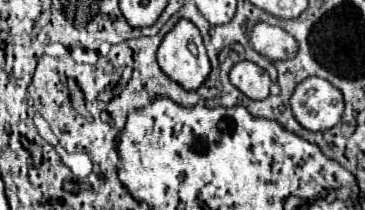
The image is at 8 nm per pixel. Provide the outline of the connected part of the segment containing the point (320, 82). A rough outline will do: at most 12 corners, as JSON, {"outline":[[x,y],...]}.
{"outline":[[321,77],[291,95],[295,119],[309,131],[335,127],[343,95]]}

